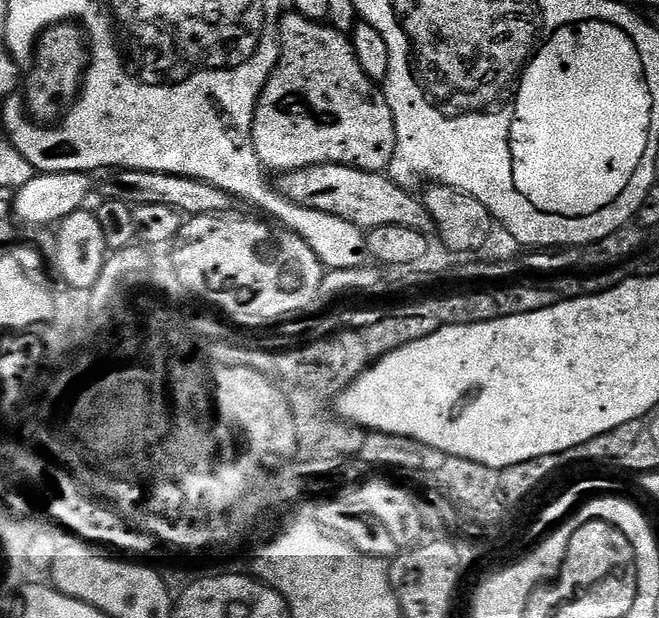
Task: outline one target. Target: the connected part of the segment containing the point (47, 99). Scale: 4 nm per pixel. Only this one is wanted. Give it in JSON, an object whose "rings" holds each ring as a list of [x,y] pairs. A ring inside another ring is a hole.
{"rings":[[[65,22],[50,26],[36,41],[32,73],[28,76],[26,108],[31,119],[37,122],[56,122],[76,102],[84,73],[88,71],[90,53],[86,33],[79,23]]]}

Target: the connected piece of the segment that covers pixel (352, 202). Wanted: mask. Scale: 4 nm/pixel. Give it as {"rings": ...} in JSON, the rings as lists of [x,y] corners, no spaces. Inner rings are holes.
{"rings":[[[319,164],[285,172],[279,180],[278,191],[290,202],[346,218],[346,222],[365,230],[378,226],[407,226],[409,230],[425,234],[433,231],[432,215],[426,210],[423,199],[384,172],[363,172],[341,164]]]}

